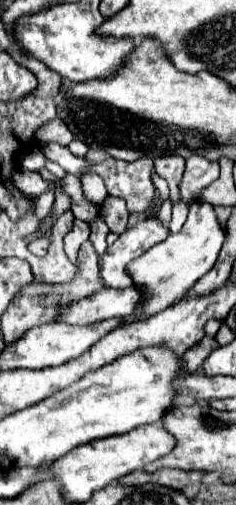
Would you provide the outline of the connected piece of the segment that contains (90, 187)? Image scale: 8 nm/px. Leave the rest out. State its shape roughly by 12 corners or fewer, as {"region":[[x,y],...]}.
{"region":[[94,173],[80,180],[86,198],[101,205],[108,196],[103,180]]}

